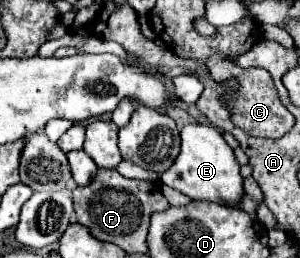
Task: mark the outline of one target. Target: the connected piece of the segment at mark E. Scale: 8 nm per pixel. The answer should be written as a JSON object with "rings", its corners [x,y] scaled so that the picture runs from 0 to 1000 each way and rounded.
{"rings":[[[640,477],[600,508],[600,531],[607,531],[600,601],[587,609],[580,640],[533,678],[540,709],[573,733],[607,740],[613,756],[640,771],[673,771],[673,779],[707,779],[707,787],[753,779],[753,787],[793,795],[813,748],[800,640],[787,632],[780,585],[760,570],[740,516],[707,484]]]}

